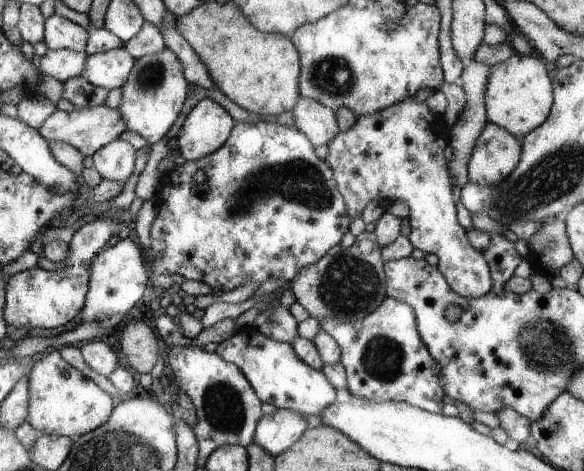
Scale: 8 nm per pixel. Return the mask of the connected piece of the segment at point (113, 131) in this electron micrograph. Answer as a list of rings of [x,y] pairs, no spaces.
[[[102,104],[94,107],[78,108],[71,112],[58,110],[54,115],[50,115],[37,130],[47,142],[62,141],[62,143],[68,143],[72,147],[76,147],[86,157],[94,155],[98,149],[118,139],[124,131],[128,130],[128,125],[124,123],[119,108],[111,108]]]

